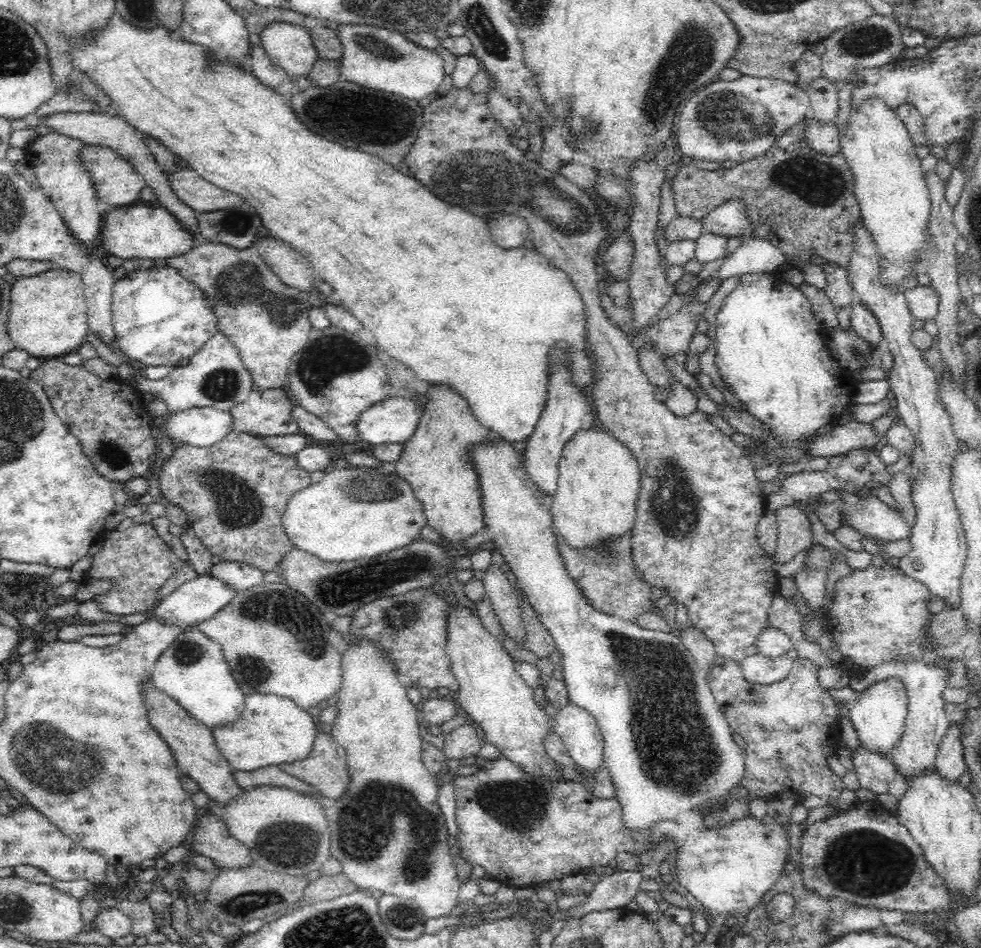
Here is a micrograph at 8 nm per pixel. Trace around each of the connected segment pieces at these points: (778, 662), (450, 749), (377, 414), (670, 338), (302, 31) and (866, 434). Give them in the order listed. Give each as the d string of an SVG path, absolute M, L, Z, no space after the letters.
M762 654L748 656L740 665L743 677L751 683L769 685L786 677L794 667L788 656L771 660Z
M465 722L451 732L444 734L443 755L446 759L460 760L461 758L466 760L466 758L476 756L484 742L479 729L470 722Z
M389 396L360 414L356 422L358 435L374 446L403 444L416 432L419 418L419 407L414 400Z
M689 302L678 312L664 320L656 320L646 332L650 343L664 355L674 356L678 352L688 354L689 346L700 318L705 317L707 302Z
M272 23L261 32L260 36L262 47L268 53L270 60L296 77L308 76L314 68L315 62L320 59L310 31L304 27L292 23Z
M852 421L826 436L817 435L807 444L807 450L811 456L836 457L851 450L874 448L880 442L886 439L878 436L871 424Z

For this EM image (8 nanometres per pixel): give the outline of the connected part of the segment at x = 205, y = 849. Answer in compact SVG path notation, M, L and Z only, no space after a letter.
M214 814L205 815L198 821L188 843L192 854L211 858L224 870L253 863L246 845L231 836L223 818Z

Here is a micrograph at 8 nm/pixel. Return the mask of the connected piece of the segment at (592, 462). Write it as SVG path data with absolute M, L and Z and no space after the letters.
M582 430L561 450L557 490L551 501L553 526L572 549L591 549L632 530L640 469L628 447L602 430Z

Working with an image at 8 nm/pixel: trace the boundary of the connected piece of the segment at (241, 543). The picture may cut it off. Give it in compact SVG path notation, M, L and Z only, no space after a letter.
M231 431L207 448L176 444L172 455L164 460L156 473L160 496L184 511L189 528L212 556L218 555L222 561L245 562L265 573L275 571L276 564L293 549L280 518L283 518L292 494L312 484L310 473L300 467L293 456L273 451L263 439Z

